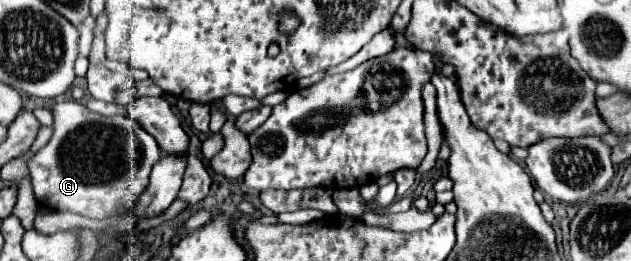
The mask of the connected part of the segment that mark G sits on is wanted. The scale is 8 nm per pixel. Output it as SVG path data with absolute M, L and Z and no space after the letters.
M69 100L59 102L53 106L53 136L31 160L29 160L29 172L31 182L35 190L35 198L43 208L55 208L55 210L69 210L87 218L107 218L115 214L121 204L131 204L139 198L139 194L149 184L149 174L155 162L161 160L159 144L147 134L131 116L101 116L97 112L87 110L87 106Z

